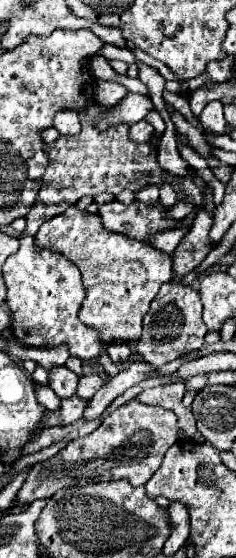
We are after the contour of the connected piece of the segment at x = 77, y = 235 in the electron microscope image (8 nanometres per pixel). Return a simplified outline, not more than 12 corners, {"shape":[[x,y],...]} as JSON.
{"shape":[[76,204],[36,248],[78,266],[78,318],[108,344],[136,342],[170,254],[108,232]]}

